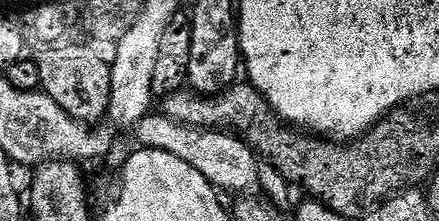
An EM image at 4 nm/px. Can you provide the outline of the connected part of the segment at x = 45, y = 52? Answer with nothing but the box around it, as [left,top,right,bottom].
[35,44,113,124]

